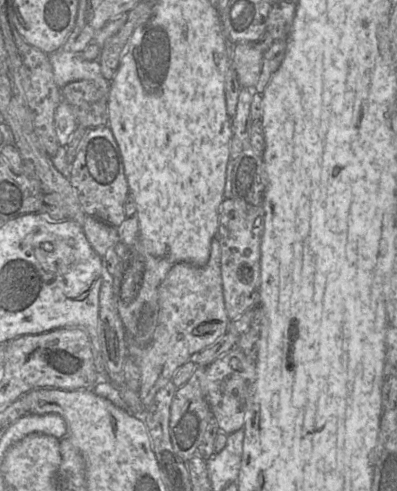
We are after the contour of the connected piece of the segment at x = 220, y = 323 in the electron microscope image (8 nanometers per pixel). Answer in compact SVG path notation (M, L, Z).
M214 238L210 246L209 259L205 265L195 266L185 262L174 264L159 287L158 322L151 343L146 347L140 347L132 341L127 341L127 356L134 360L140 370L138 393L144 410L150 406L158 390L172 381L173 375L181 365L188 360L193 360L195 354L214 344L228 331L230 319L225 309L220 259L220 246Z

